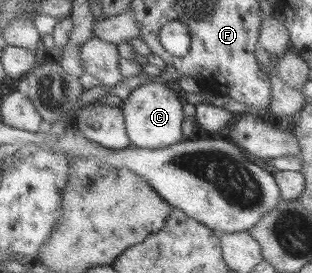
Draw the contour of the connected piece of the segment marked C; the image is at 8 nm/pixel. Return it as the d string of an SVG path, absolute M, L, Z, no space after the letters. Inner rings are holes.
M144 78L142 84L133 89L123 102L123 117L126 134L133 146L143 149L159 149L185 139L181 132L183 125L183 104L181 96L165 86L162 80Z

